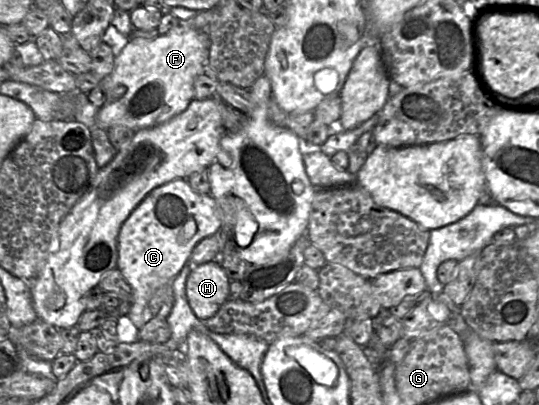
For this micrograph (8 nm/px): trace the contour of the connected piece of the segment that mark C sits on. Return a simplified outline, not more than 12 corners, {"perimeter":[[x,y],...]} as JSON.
{"perimeter":[[153,189],[119,231],[117,269],[140,329],[149,302],[218,233],[211,194]]}

